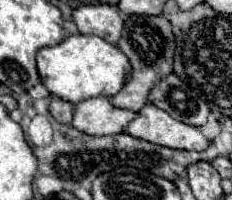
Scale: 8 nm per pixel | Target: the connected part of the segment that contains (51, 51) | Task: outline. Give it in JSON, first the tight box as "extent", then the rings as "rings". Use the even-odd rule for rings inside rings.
{"extent":[37,35,131,103],"rings":[[[69,35],[65,41],[37,51],[37,71],[41,83],[53,97],[79,103],[91,97],[113,97],[121,91],[131,75],[127,57],[111,43],[97,35]]]}

